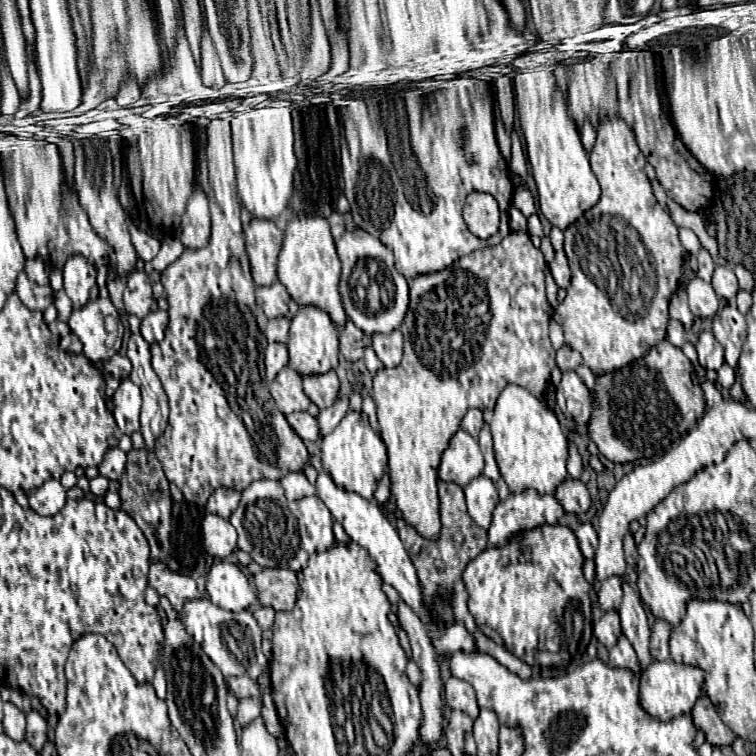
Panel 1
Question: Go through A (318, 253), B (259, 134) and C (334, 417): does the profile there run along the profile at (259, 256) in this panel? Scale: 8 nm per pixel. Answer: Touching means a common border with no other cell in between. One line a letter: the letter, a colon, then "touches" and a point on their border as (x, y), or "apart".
A: touches (276, 264)
B: touches (263, 218)
C: apart

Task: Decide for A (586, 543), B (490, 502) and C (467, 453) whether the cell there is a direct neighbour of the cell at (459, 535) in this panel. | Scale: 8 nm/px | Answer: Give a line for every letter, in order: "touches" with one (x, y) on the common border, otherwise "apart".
A: apart
B: touches (468, 512)
C: touches (450, 482)

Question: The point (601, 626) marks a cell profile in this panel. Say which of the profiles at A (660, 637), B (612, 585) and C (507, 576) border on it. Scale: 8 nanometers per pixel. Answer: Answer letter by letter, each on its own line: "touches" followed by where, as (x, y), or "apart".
A: apart
B: touches (608, 611)
C: touches (592, 626)

